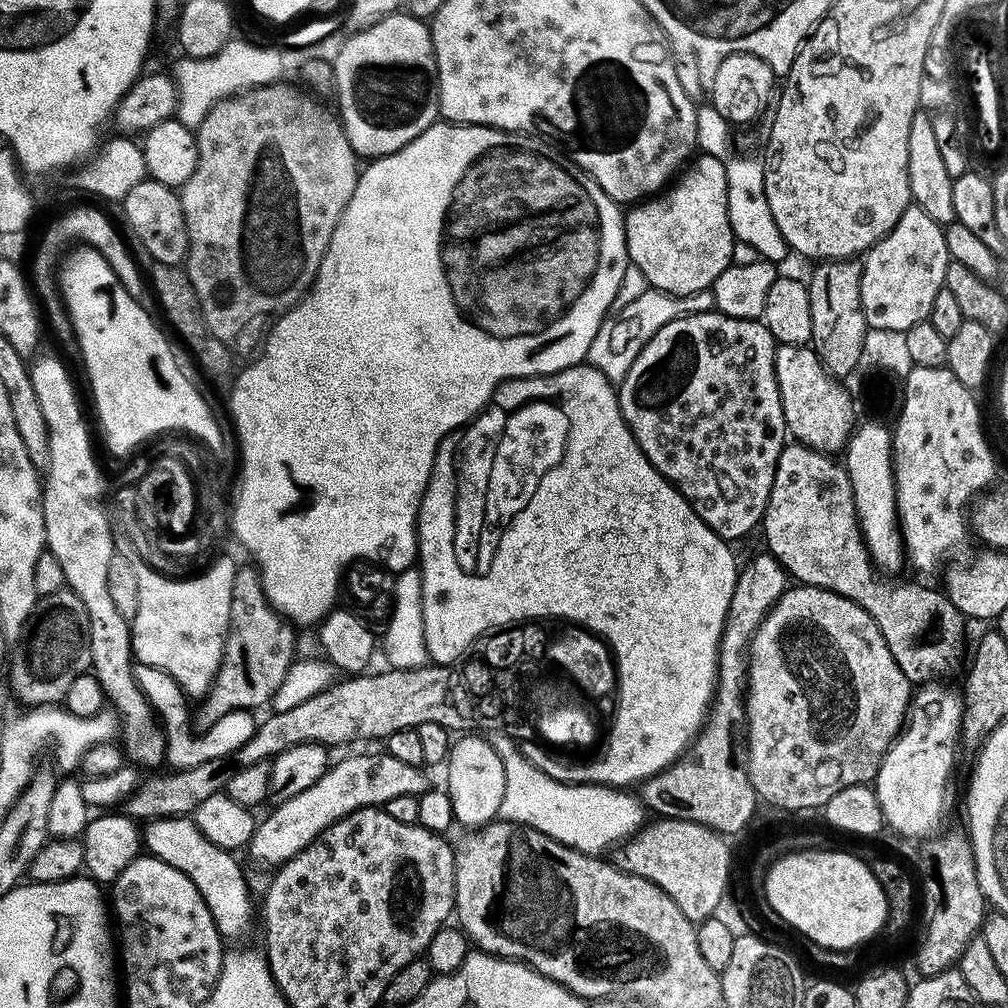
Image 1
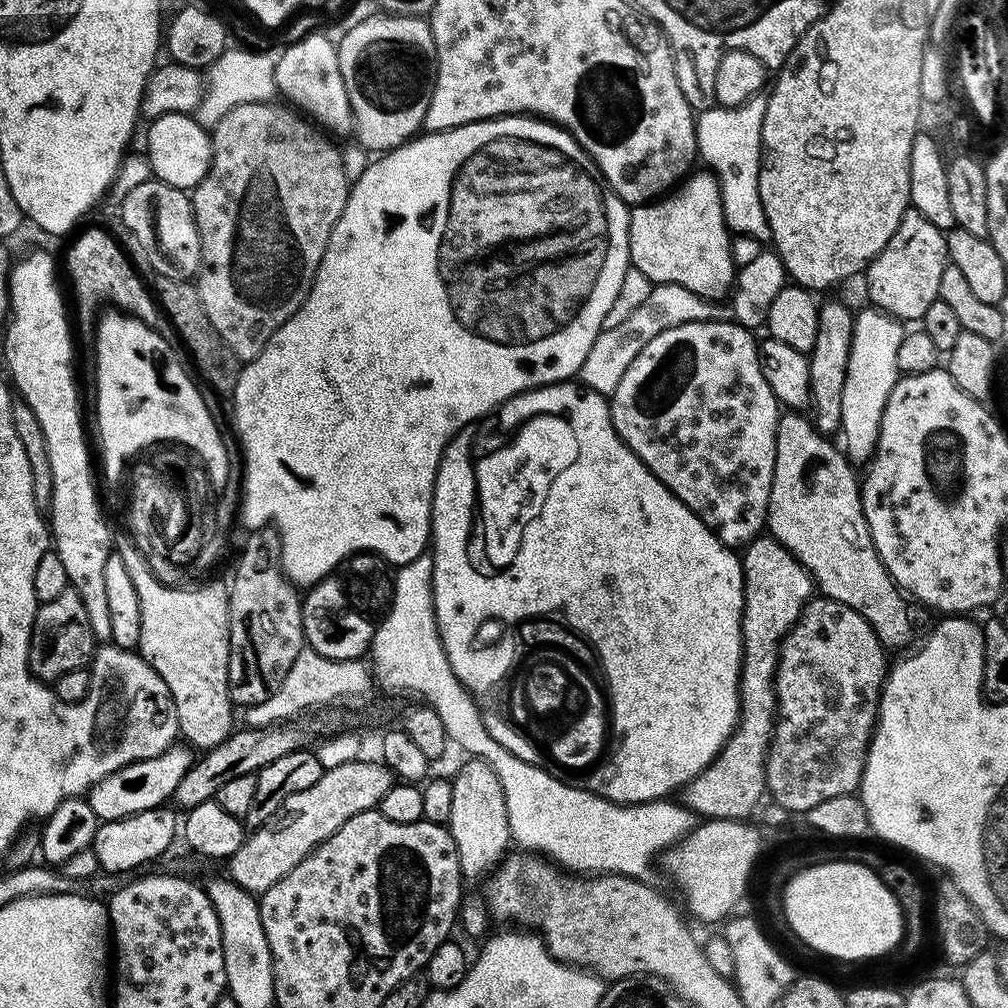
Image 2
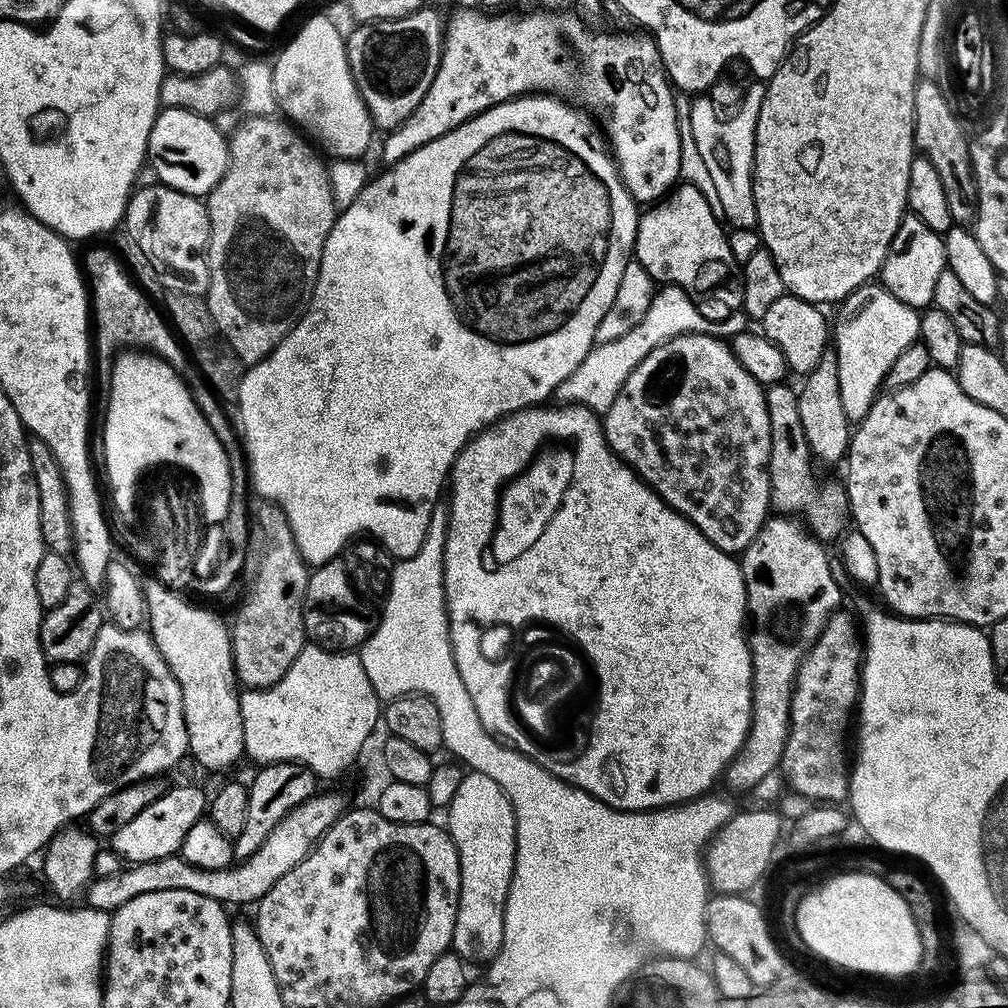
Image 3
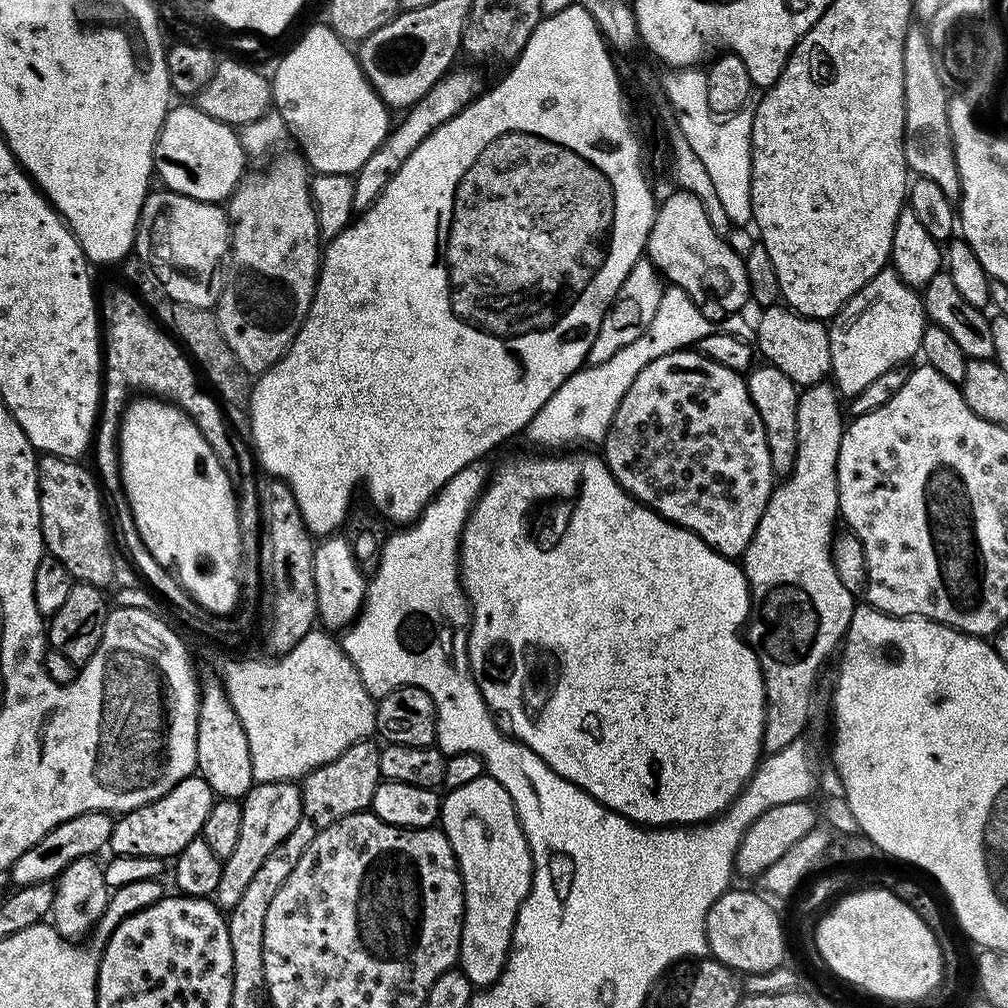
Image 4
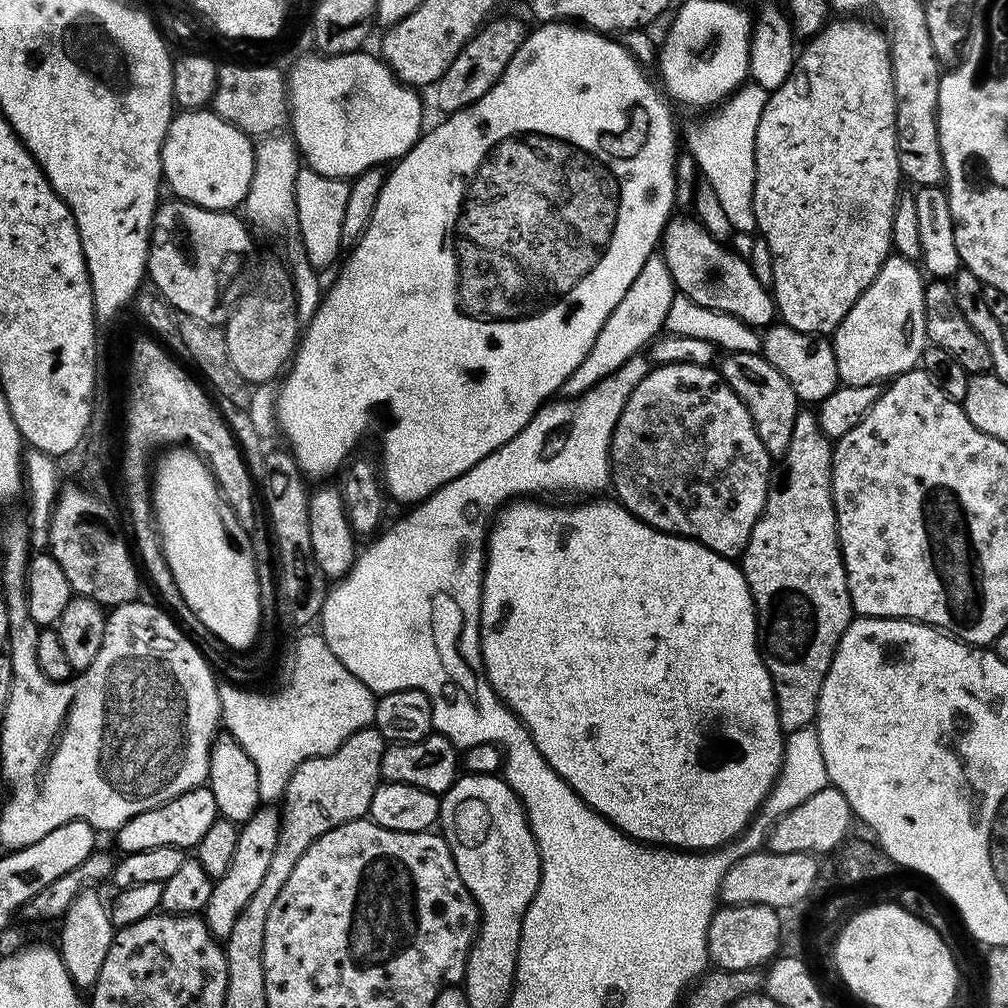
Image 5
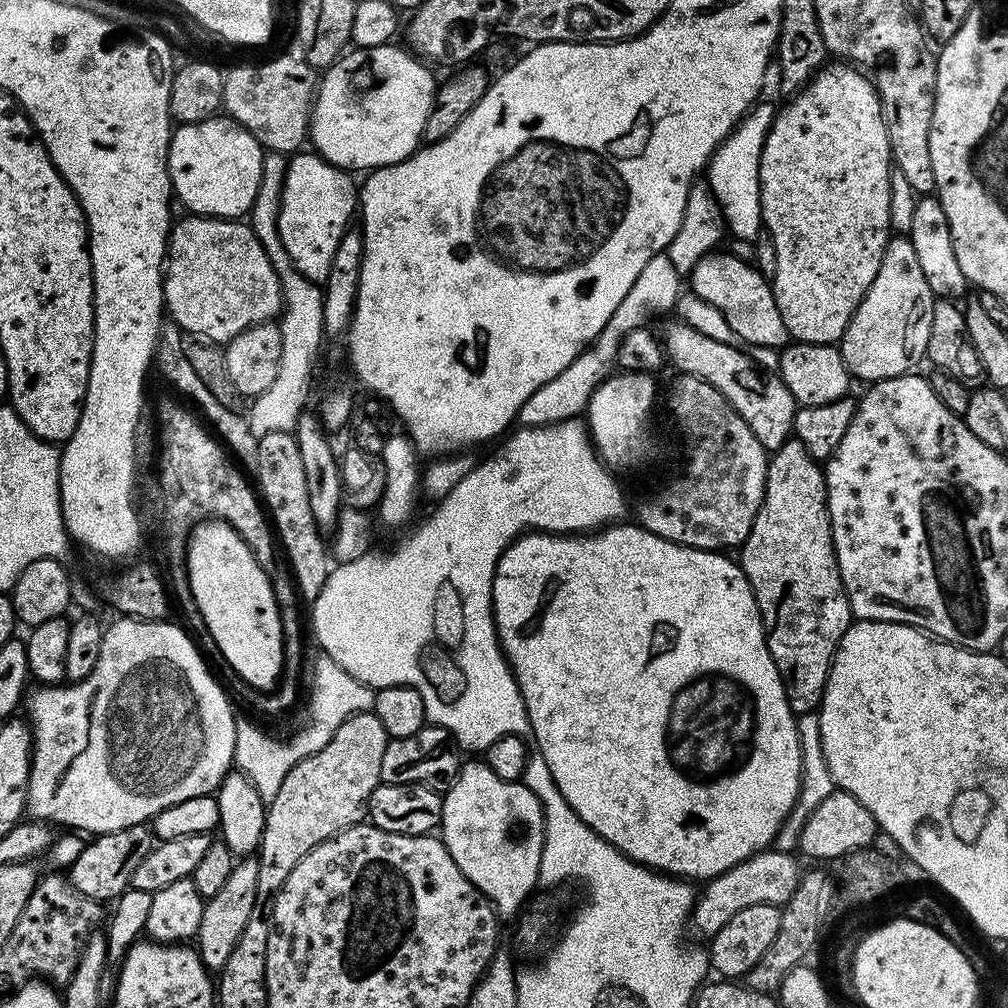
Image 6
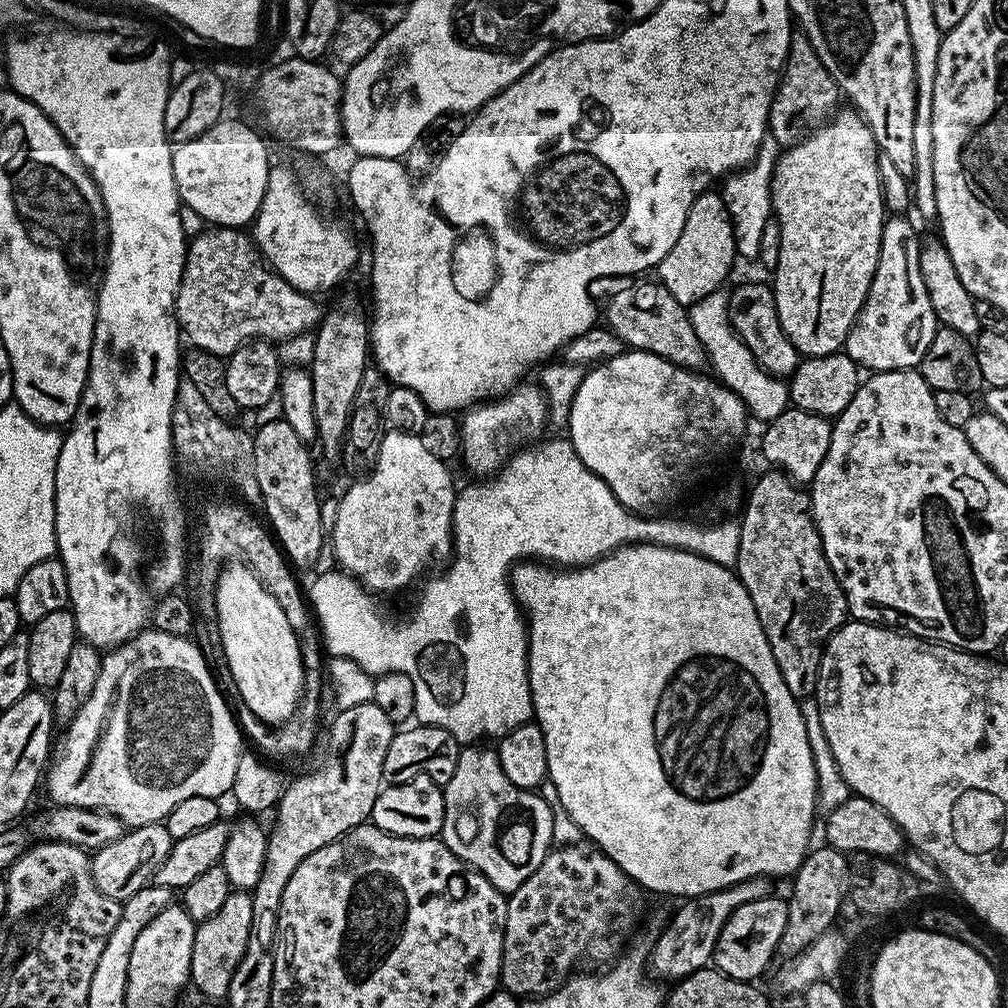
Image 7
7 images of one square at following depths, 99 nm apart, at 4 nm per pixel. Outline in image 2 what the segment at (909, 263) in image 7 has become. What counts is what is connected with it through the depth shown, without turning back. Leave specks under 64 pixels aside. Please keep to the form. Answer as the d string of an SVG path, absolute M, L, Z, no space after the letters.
M875 306L867 307L855 313L850 362L846 366L846 386L842 386L842 422L839 435L844 436L843 451L856 466L871 460L876 452L886 402L902 375L898 370L898 346L906 331L905 325L896 317L881 312Z

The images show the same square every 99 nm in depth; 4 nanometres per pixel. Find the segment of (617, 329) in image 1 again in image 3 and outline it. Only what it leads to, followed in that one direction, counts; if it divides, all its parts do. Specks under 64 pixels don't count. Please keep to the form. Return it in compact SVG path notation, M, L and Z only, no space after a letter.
M671 286L661 287L650 302L650 310L646 310L646 318L642 318L642 322L638 322L638 326L634 326L630 334L614 342L596 344L588 351L578 370L574 370L570 378L566 378L556 387L555 399L558 398L560 404L583 404L591 412L603 414L608 411L614 398L622 390L626 378L630 378L638 362L642 362L642 358L646 358L650 350L662 346L676 336L683 336L685 332L701 332L707 336L731 338L745 331L745 328L746 317L743 311L732 312L722 321L710 320L696 307L696 303L687 292Z

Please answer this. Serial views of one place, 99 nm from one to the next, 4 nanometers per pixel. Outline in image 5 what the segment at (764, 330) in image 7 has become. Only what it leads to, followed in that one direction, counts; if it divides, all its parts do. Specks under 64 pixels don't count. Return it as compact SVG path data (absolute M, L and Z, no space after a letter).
M679 216L668 221L662 237L662 255L666 266L670 266L670 274L674 278L677 289L683 295L689 296L698 306L706 306L715 312L730 314L741 320L743 324L751 324L757 330L769 327L777 315L772 293L765 284L758 282L758 278L754 278L754 270L748 265L747 259L740 257L730 247L720 245L702 225Z

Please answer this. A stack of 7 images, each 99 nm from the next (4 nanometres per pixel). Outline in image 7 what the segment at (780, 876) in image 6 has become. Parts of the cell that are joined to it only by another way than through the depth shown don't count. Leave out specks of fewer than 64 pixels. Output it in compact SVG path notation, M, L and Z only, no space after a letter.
M768 878L747 880L717 892L685 899L681 903L684 905L673 914L672 921L661 930L652 948L652 956L650 952L651 975L661 976L667 982L675 982L694 974L700 968L709 967L716 954L718 934L722 926L726 926L730 914L734 914L738 906L746 906L746 902L758 902L758 898L766 898L773 891L772 884L773 881Z

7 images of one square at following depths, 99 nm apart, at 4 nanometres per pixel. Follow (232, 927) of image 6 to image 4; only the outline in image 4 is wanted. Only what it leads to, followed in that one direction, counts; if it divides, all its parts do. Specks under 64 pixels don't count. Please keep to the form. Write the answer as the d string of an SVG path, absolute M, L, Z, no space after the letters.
M294 780L257 783L242 800L242 831L238 833L238 846L234 854L223 861L222 878L218 878L218 890L214 897L221 909L227 910L242 898L242 890L254 879L254 873L262 867L262 862L298 826L302 818L301 785Z

